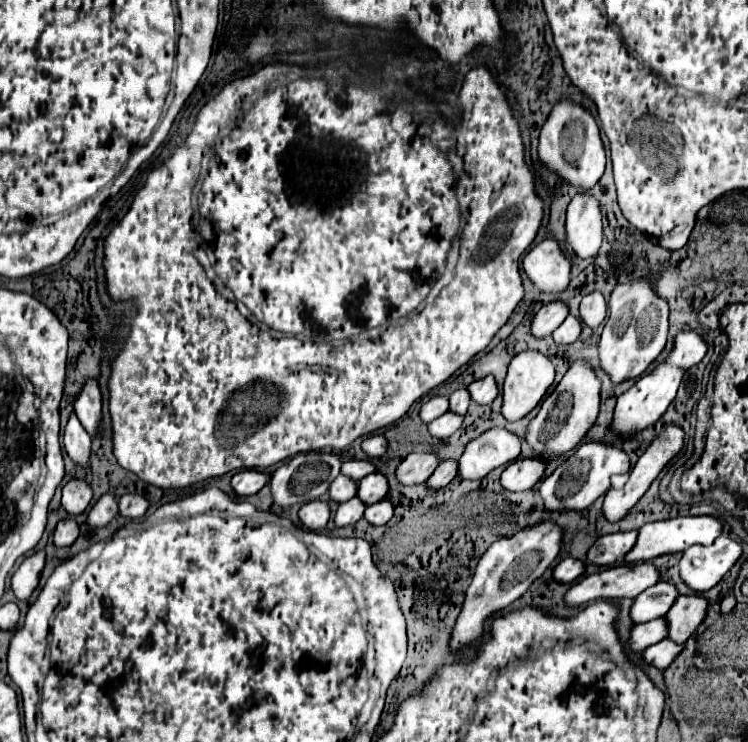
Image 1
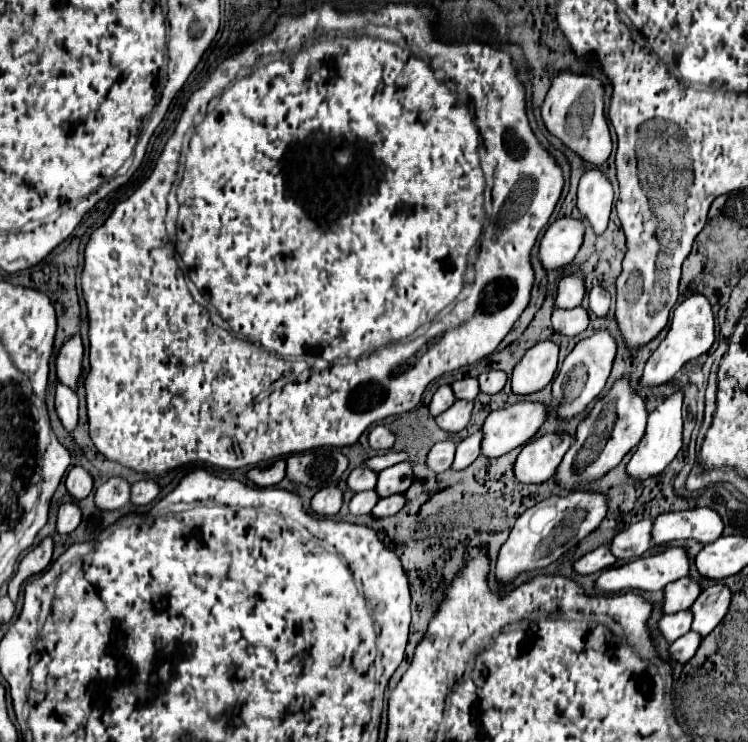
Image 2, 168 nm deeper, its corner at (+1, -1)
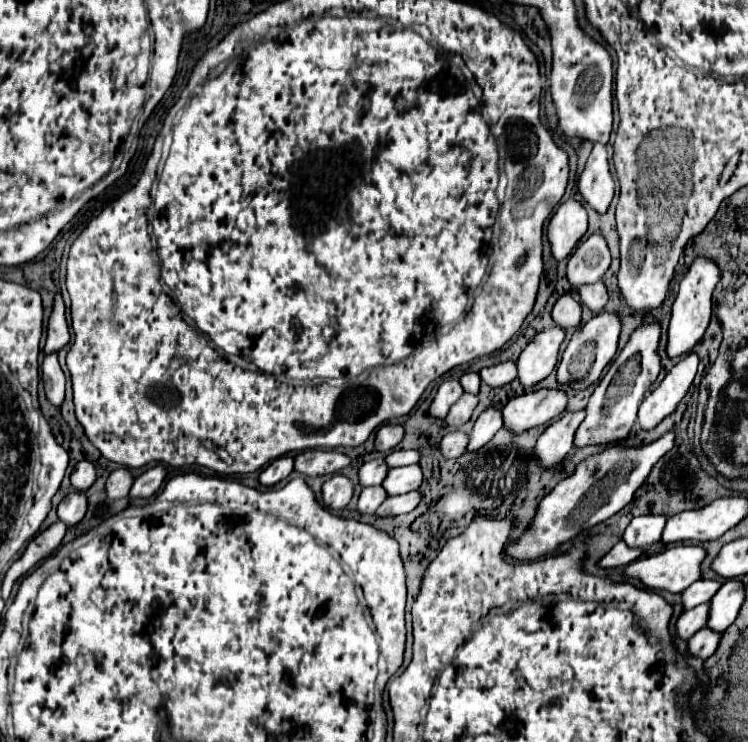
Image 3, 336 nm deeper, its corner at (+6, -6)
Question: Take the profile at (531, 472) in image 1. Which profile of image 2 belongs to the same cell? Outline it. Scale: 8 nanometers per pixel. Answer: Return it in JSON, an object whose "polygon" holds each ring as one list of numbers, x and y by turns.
{"polygon":[[550,432,544,434,536,440,530,440,524,444,516,464,514,464,514,474,520,482,530,482,530,484,540,484,554,476,558,464,562,462,564,454,568,452,572,444,570,434,560,434,560,432]]}

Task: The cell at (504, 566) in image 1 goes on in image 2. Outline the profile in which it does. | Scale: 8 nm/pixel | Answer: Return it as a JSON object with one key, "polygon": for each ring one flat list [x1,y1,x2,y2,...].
{"polygon":[[574,490,566,496,550,496,536,506,528,508,514,524,510,538,502,544,496,564,500,582,512,582,522,570,538,570,552,564,566,550,576,546,582,538,594,532,604,520,608,510,608,496,600,492]]}

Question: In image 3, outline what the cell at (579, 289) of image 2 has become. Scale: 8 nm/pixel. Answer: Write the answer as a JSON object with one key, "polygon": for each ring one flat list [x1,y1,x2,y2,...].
{"polygon":[[591,235,579,249,571,255,567,263,565,277,573,289,581,285,589,285,601,279,601,275,609,269,611,255,607,243,601,235]]}

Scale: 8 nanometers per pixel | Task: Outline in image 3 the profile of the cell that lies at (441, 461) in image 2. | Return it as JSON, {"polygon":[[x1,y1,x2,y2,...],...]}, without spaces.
{"polygon":[[457,429,457,431,449,431,449,433,441,439,439,453,441,453,445,459,457,459,459,455,465,453,467,441,469,441,469,435,461,433,459,429]]}

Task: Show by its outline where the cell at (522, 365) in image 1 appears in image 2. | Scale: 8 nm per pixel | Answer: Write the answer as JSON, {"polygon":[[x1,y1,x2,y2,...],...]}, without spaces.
{"polygon":[[542,340,532,346,512,372,514,394,532,394,544,388,556,372,558,352,560,346,554,340]]}

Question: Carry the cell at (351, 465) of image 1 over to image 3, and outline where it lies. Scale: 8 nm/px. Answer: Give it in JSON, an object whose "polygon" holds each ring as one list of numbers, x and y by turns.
{"polygon":[[393,451,385,457,385,463,389,467,401,467,401,465,413,465,417,463,417,459,419,459,417,451]]}

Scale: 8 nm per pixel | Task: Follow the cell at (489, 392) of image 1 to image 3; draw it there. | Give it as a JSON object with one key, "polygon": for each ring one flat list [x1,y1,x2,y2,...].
{"polygon":[[505,361,505,363,497,363,493,367,487,367,487,369,481,369,481,381,493,389,497,387,503,387,507,383,511,383,515,377,517,377,517,365,511,363,511,361]]}

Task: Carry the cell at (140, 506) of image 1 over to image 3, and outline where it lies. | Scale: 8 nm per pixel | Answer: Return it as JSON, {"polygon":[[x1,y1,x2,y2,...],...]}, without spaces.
{"polygon":[[161,465,147,469,145,473,141,473,133,481,133,487,131,487,129,497,131,499,149,499,149,497,153,497,159,491,163,479,165,479,165,469]]}

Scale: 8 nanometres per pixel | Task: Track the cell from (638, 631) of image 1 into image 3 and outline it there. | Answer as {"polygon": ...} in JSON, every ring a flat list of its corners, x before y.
{"polygon":[[703,603,703,605,697,605,689,611,683,611,681,617,677,619,677,635,679,639,687,641,689,637,693,637,699,629,705,627,705,619,709,617,709,603]]}

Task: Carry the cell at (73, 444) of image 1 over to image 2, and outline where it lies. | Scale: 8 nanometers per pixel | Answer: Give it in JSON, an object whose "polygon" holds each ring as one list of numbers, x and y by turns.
{"polygon":[[56,384,56,412,68,432,78,424,78,396,66,384]]}

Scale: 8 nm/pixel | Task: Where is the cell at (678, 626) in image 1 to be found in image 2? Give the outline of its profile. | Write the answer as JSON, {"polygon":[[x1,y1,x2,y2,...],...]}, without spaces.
{"polygon":[[718,582,718,584,706,588,690,608,694,612,692,630,708,636,726,616,730,598,732,598,732,592,726,584]]}

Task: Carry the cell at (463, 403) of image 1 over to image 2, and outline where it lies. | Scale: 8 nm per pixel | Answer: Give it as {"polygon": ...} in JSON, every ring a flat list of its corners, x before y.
{"polygon":[[462,378,462,380,456,380,454,384,452,384,452,388,454,388,454,394,456,394,456,398,464,398,464,400,474,400,476,396,478,396,478,392,480,392,480,388,478,388,478,378]]}

